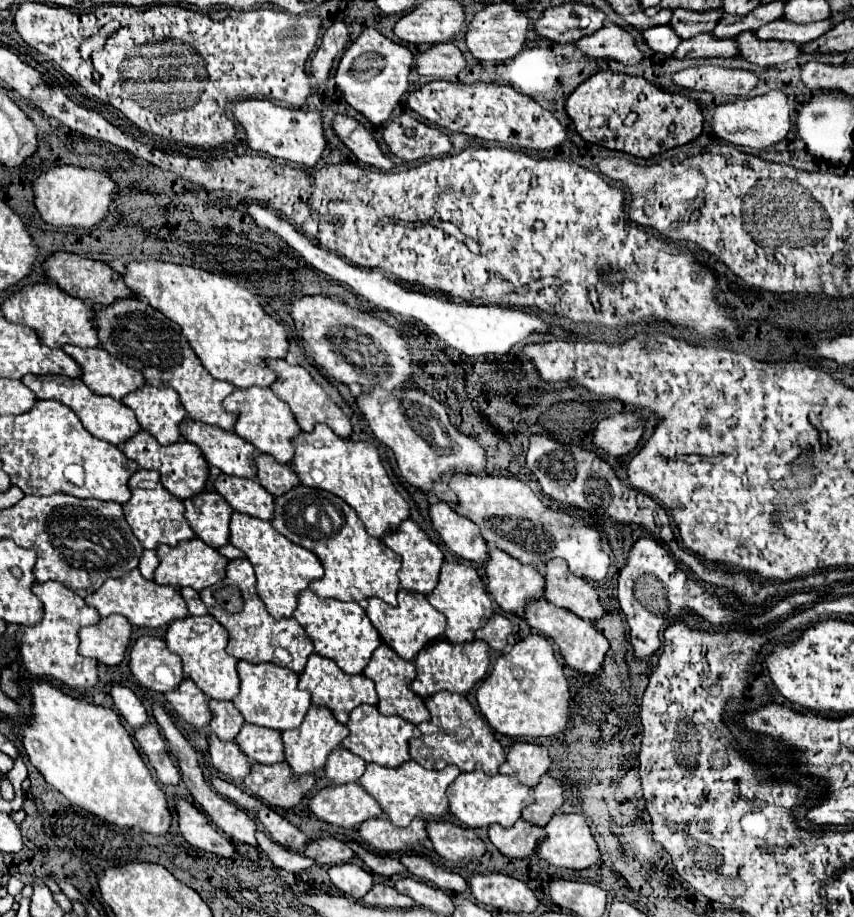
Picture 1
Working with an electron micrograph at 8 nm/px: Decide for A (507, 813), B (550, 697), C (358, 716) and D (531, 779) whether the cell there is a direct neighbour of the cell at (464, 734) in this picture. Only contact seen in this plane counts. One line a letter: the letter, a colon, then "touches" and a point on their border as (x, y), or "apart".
A: touches (482, 771)
B: touches (487, 723)
C: touches (412, 737)
D: touches (503, 761)

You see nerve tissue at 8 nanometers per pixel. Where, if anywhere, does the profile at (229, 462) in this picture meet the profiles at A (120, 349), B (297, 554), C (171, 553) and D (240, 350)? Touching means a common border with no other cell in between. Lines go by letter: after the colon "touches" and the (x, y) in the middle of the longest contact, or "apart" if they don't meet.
A: touches (210, 424)
B: apart
C: apart
D: apart

